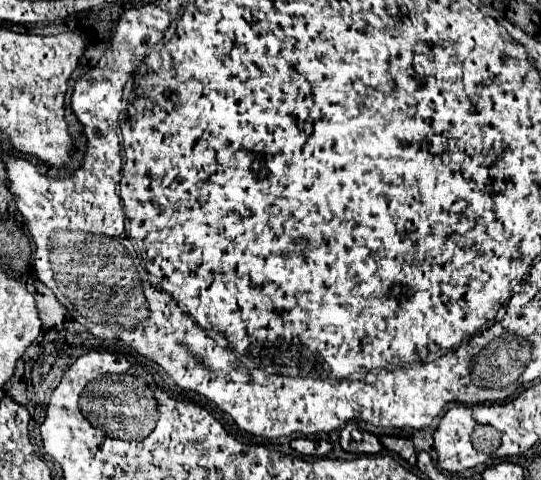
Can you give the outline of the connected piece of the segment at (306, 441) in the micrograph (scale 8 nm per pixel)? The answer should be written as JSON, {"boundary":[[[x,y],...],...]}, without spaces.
{"boundary":[[[295,438],[291,440],[291,448],[303,456],[311,456],[315,452],[315,442],[311,438]]]}

